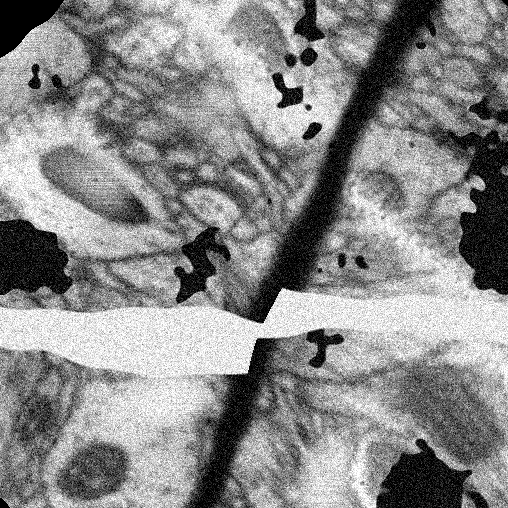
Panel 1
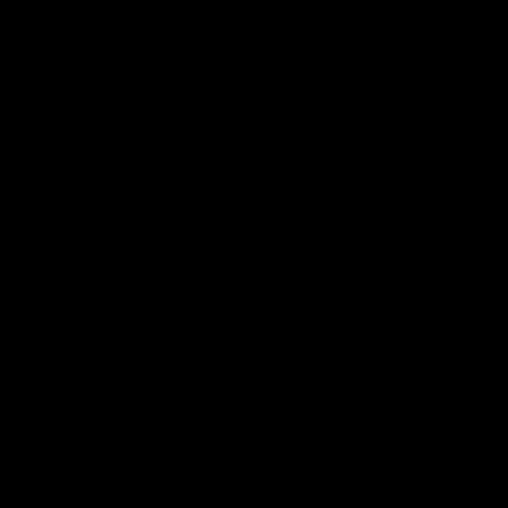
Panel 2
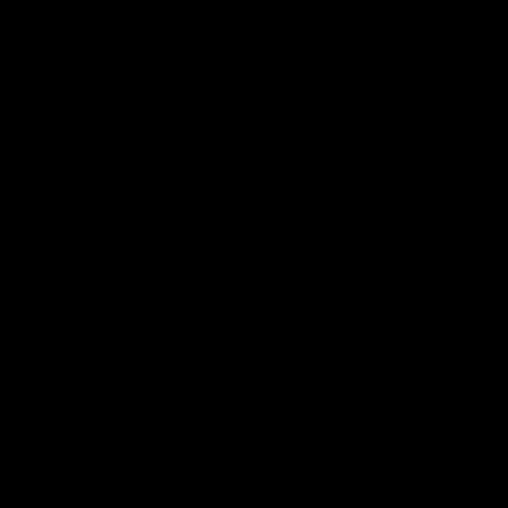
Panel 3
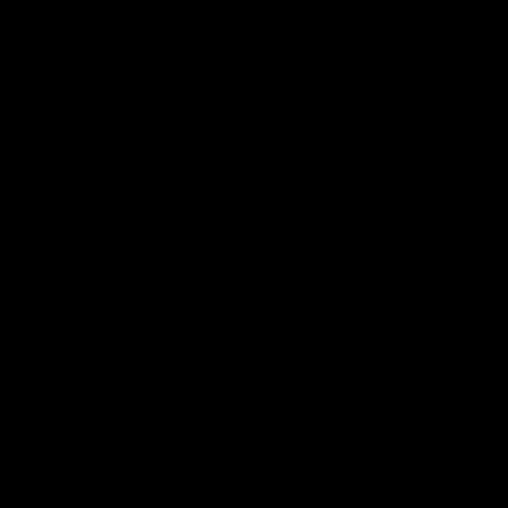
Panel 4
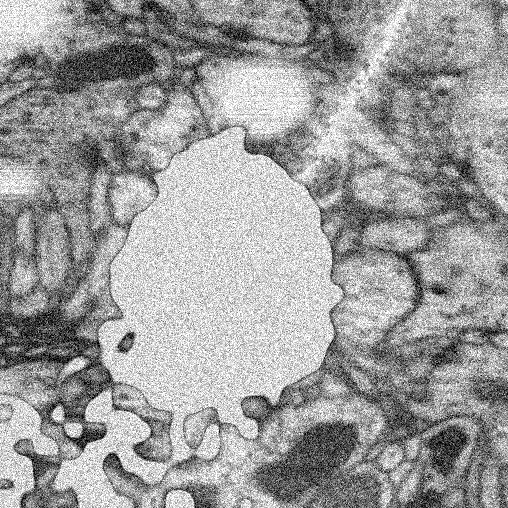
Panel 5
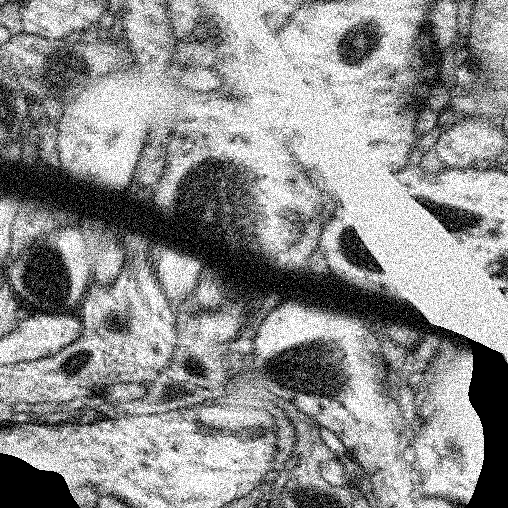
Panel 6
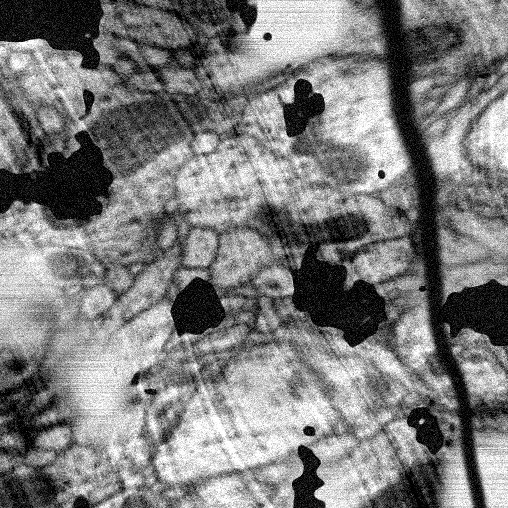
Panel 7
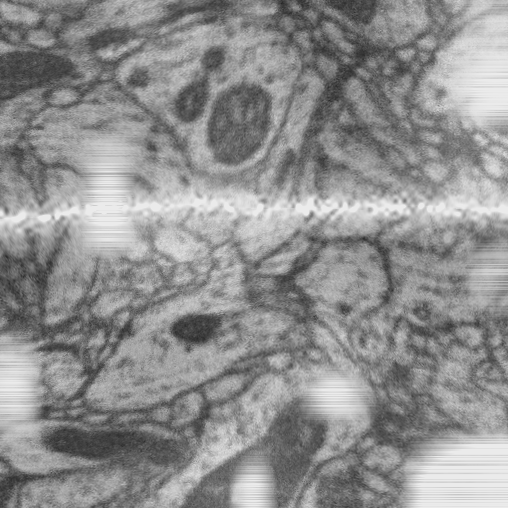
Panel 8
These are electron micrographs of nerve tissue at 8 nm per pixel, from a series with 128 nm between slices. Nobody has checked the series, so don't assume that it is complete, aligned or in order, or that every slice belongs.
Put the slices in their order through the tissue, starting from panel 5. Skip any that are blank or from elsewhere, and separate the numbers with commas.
5, 8, 7, 6, 1

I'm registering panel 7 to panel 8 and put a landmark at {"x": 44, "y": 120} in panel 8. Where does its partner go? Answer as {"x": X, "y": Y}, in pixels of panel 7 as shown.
{"x": 197, "y": 174}

